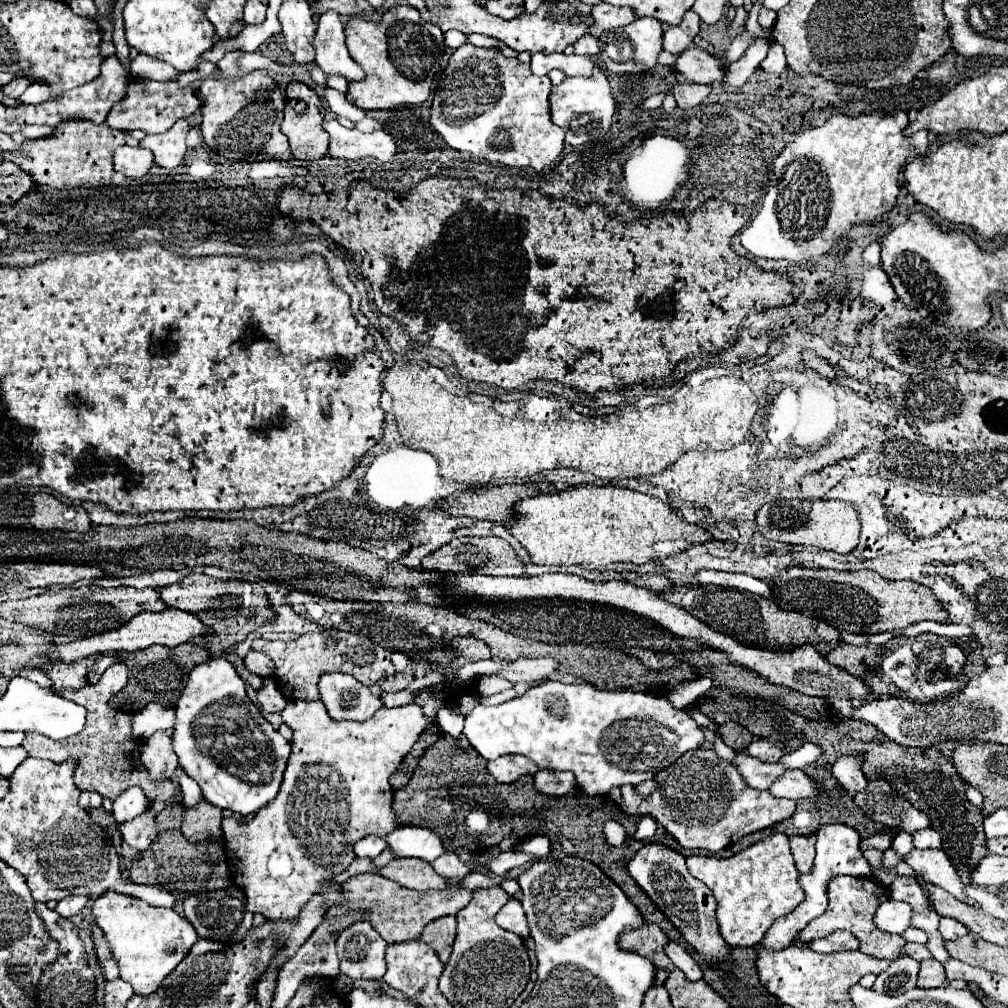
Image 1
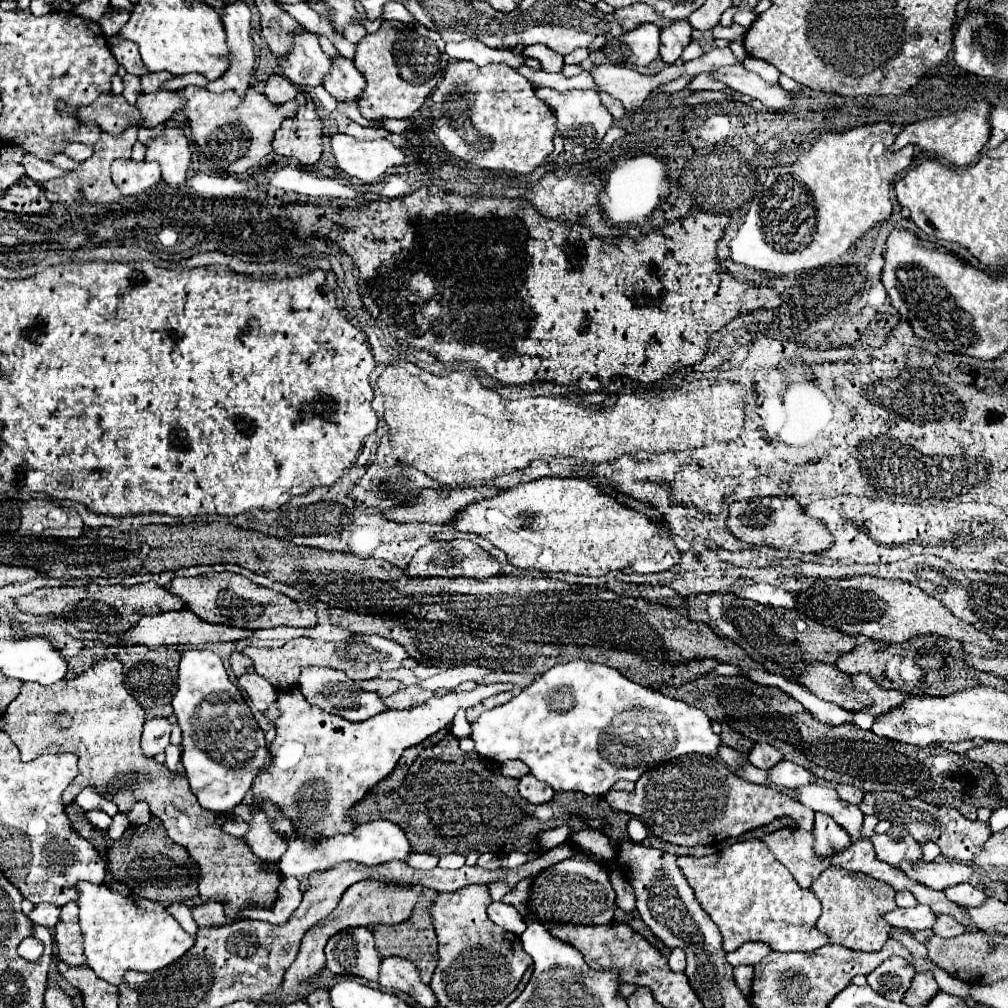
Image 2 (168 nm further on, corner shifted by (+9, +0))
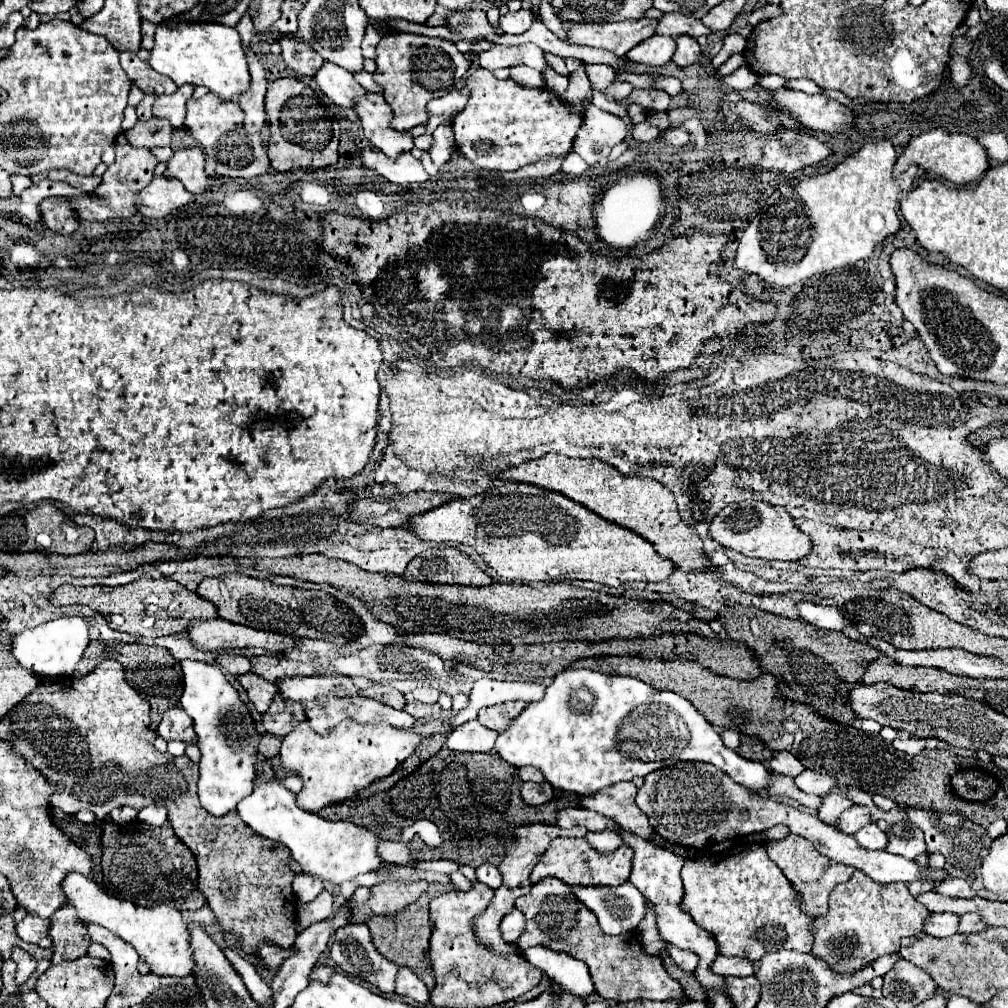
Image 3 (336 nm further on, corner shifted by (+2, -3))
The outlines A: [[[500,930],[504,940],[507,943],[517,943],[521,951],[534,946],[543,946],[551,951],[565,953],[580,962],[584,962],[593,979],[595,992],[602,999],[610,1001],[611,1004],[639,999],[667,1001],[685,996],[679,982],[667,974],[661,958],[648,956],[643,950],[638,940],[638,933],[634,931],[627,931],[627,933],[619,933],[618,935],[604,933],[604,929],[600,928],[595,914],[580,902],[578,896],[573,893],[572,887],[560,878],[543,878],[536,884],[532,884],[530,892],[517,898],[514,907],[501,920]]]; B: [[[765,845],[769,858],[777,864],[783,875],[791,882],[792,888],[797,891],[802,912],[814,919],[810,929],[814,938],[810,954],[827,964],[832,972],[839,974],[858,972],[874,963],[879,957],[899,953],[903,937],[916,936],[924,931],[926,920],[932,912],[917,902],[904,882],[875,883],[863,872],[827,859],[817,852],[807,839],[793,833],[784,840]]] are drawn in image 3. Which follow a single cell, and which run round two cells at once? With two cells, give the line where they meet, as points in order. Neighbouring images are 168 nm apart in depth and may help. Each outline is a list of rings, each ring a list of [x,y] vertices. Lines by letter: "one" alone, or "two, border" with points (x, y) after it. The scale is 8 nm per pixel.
A: two, border (513, 907), (516, 907), (525, 919), (524, 929), (517, 942)
B: two, border (855, 869), (846, 881), (839, 883), (830, 892), (826, 912), (814, 919)

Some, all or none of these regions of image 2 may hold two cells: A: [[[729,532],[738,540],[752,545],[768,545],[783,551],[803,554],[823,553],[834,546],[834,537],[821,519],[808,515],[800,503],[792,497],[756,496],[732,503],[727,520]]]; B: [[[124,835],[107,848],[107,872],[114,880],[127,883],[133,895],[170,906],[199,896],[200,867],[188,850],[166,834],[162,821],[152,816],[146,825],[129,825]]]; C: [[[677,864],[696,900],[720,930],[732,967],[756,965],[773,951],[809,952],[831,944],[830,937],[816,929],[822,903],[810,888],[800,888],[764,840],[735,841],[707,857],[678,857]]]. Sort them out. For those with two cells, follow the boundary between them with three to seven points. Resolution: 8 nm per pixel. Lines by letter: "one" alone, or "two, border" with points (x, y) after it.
A: one
B: one
C: two, border (773, 950), (762, 940), (748, 940), (727, 952)

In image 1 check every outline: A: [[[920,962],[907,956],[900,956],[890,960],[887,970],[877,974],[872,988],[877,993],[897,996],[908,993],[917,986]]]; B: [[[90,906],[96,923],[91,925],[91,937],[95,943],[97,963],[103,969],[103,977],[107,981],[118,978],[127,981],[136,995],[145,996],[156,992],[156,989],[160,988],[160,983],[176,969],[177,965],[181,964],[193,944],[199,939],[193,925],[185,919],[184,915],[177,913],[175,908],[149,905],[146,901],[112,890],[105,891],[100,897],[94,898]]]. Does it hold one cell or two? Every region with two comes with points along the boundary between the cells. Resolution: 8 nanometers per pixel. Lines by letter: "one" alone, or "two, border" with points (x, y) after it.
A: one
B: two, border (96, 923), (102, 933), (102, 937), (106, 941), (110, 954), (118, 966), (120, 977)

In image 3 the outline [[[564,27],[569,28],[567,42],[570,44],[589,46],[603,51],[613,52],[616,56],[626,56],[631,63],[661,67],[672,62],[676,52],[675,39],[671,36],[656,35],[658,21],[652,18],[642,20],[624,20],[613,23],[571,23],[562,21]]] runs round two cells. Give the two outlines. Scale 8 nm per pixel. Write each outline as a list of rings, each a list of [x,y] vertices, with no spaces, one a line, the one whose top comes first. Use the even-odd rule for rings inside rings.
[[[652,18],[624,20],[613,23],[571,23],[562,21],[569,28],[567,42],[613,52],[626,56],[631,48],[643,43],[658,31],[658,21]]]
[[[654,35],[651,39],[637,44],[626,54],[631,63],[645,64],[652,67],[661,67],[672,62],[676,52],[675,39],[666,35]]]

